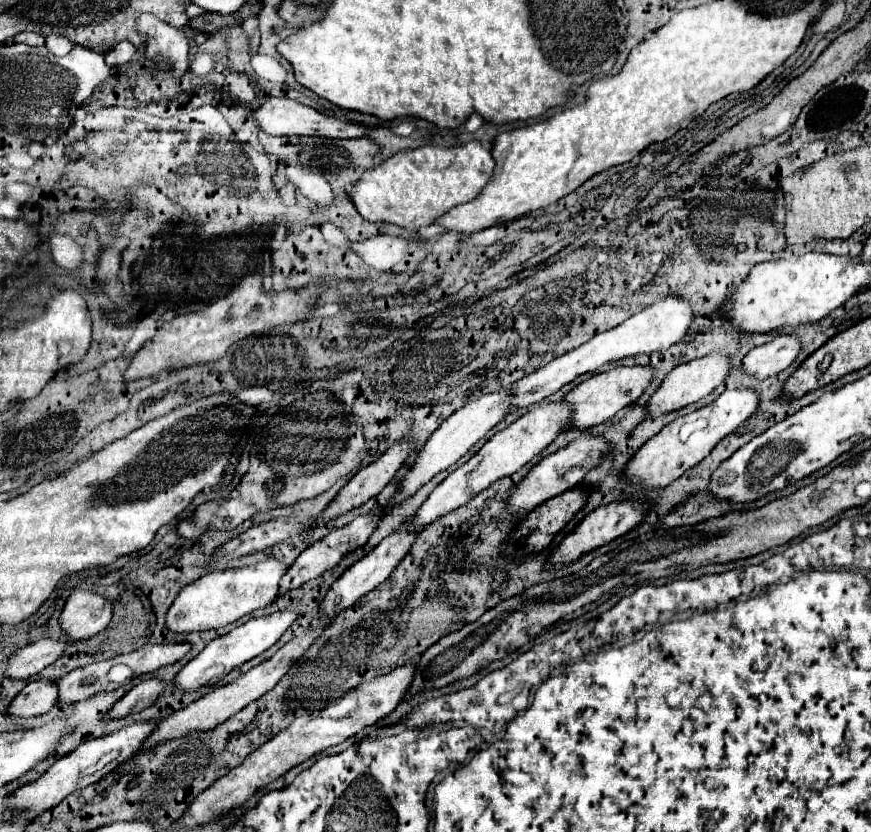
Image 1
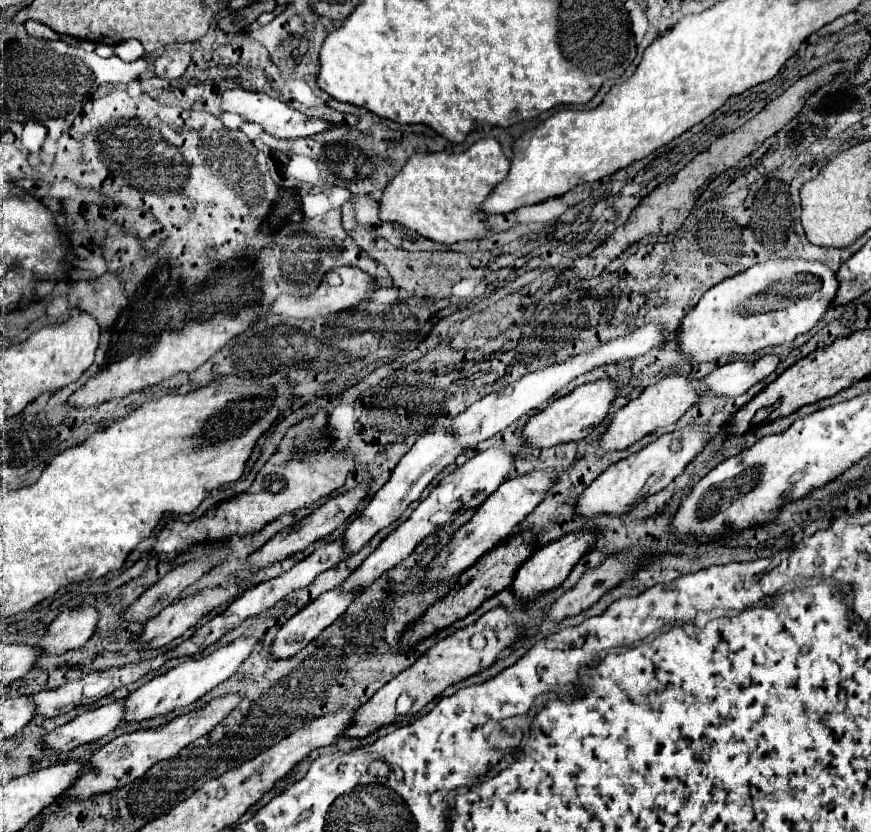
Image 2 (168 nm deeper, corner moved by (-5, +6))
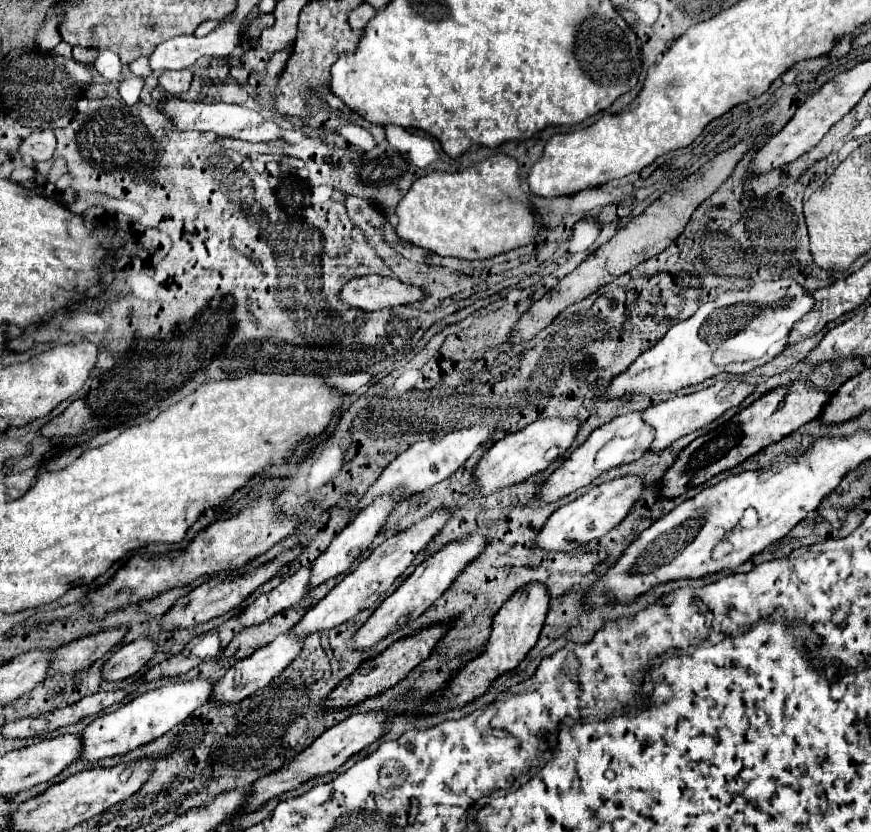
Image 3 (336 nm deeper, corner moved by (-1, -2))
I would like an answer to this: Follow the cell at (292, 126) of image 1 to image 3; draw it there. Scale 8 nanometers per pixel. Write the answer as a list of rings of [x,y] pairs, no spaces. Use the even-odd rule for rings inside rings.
[[[168,99],[162,103],[160,111],[170,119],[170,123],[174,125],[176,131],[212,131],[218,137],[232,137],[232,139],[242,139],[242,141],[250,141],[250,143],[280,139],[280,127],[276,123],[268,121],[258,111],[252,111],[252,109],[240,107],[240,105]]]

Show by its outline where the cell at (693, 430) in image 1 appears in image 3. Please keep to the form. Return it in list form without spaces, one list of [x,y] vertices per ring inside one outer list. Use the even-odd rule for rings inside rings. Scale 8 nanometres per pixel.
[[[630,475],[612,479],[594,487],[586,495],[554,511],[550,519],[546,521],[546,525],[540,529],[538,537],[534,539],[534,547],[546,549],[546,551],[572,551],[584,543],[590,543],[592,539],[600,539],[628,515],[628,511],[638,501],[640,493],[642,493],[642,481]]]

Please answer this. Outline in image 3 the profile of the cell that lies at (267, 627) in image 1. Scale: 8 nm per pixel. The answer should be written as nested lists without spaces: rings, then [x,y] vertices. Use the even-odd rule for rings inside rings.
[[[186,681],[186,683],[170,683],[152,691],[146,691],[144,695],[136,697],[128,705],[122,705],[120,709],[106,713],[102,717],[96,717],[84,731],[82,731],[82,755],[78,759],[82,761],[100,761],[114,755],[124,755],[136,747],[142,747],[160,735],[164,735],[174,725],[182,723],[194,709],[202,707],[210,697],[212,685],[210,681]]]

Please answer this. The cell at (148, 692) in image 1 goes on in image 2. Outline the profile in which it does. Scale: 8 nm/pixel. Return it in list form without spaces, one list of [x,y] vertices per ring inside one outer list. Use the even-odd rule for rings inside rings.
[[[126,699],[112,701],[108,705],[102,705],[98,709],[90,709],[70,723],[54,729],[48,733],[42,741],[46,743],[46,751],[50,755],[62,755],[82,743],[90,743],[94,739],[100,739],[114,731],[122,721],[126,713]]]

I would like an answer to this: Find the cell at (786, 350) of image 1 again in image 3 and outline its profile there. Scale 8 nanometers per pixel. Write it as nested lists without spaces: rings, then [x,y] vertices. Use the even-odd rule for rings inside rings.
[[[722,379],[722,381],[716,381],[716,385],[706,387],[702,391],[696,391],[696,393],[690,393],[690,395],[676,395],[668,401],[650,405],[648,409],[642,411],[642,417],[646,419],[646,425],[650,425],[654,429],[654,441],[652,441],[648,451],[650,453],[660,453],[666,447],[670,447],[676,439],[702,429],[704,425],[712,423],[722,413],[726,413],[730,407],[738,407],[752,393],[752,389],[754,389],[754,385],[750,385],[750,383],[736,381],[736,379]]]

